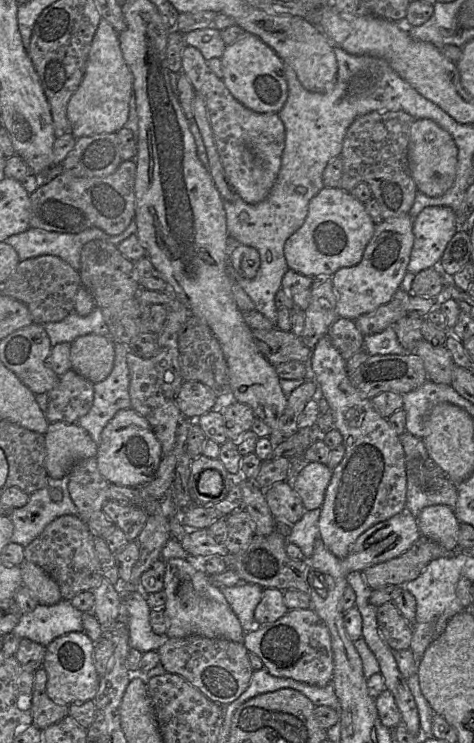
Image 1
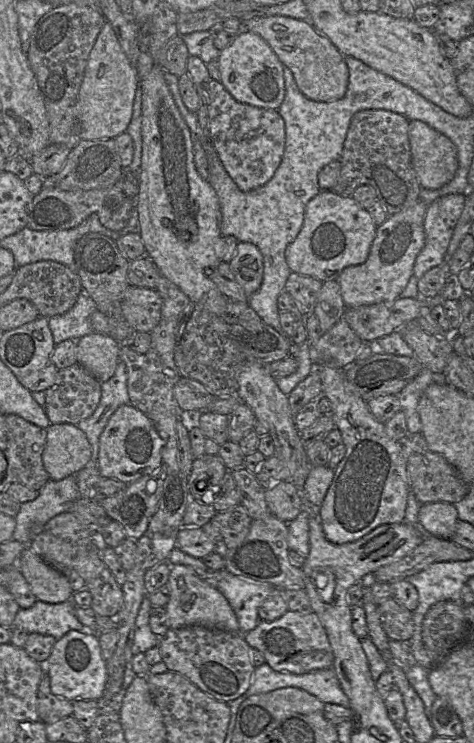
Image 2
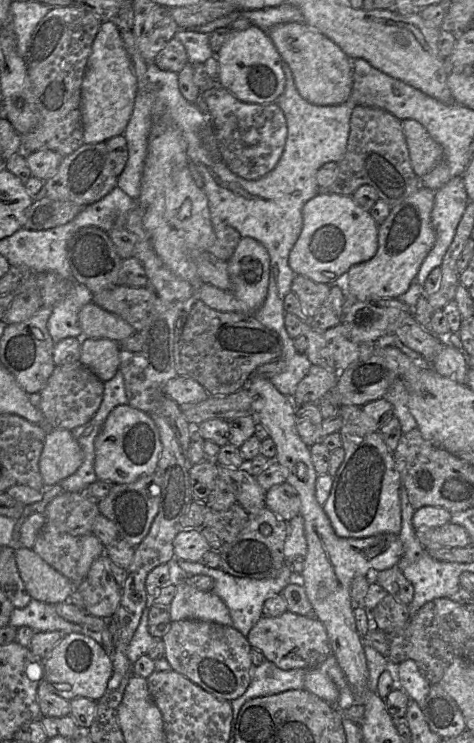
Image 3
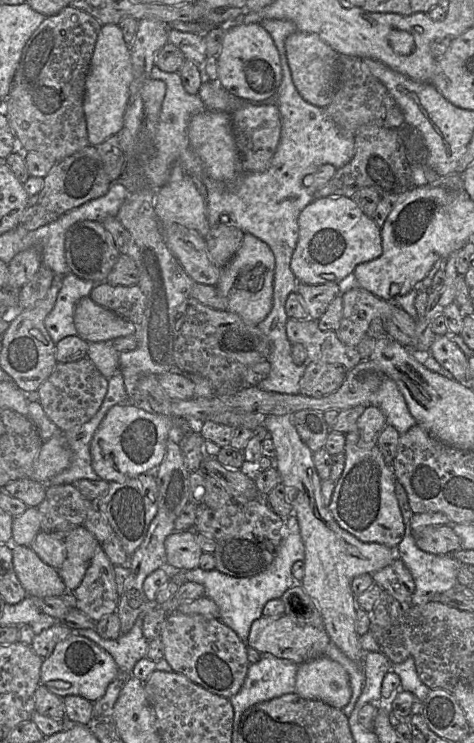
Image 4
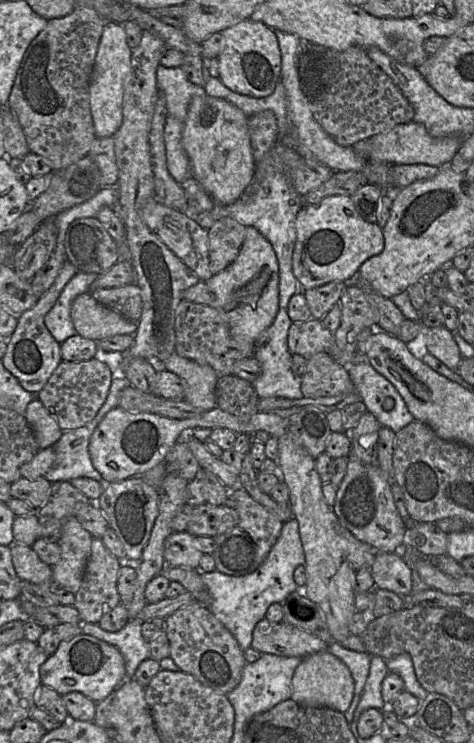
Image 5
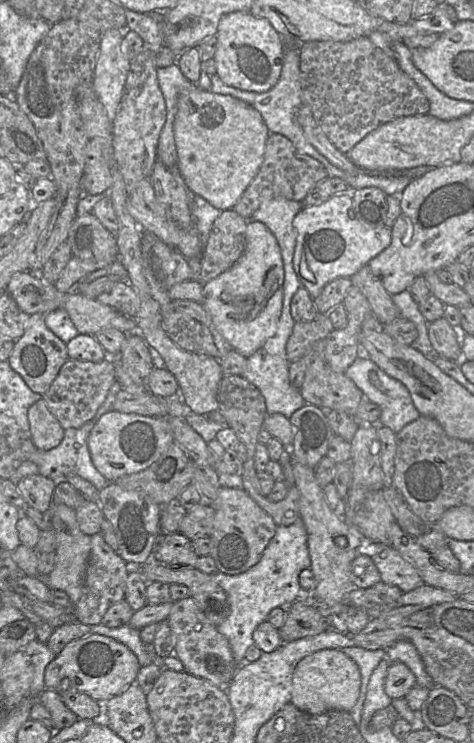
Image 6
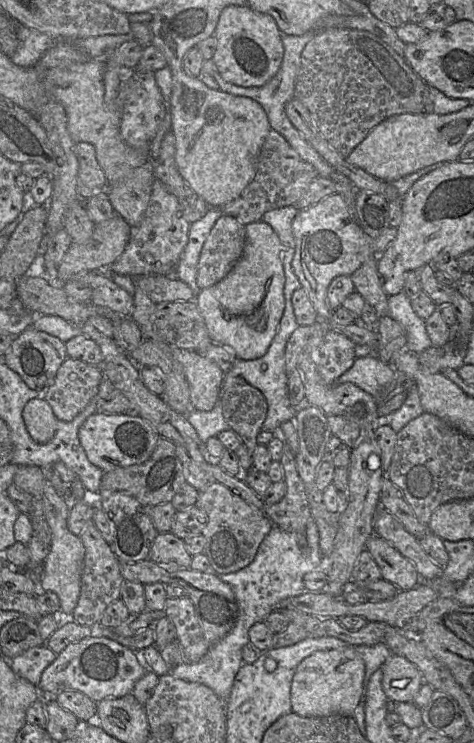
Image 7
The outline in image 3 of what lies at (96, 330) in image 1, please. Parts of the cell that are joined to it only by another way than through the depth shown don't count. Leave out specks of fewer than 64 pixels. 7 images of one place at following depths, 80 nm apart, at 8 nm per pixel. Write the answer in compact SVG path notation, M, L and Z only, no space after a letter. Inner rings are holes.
M72 283L67 295L54 305L47 321L47 329L54 343L68 337L82 338L78 314L92 299L93 293L85 285Z

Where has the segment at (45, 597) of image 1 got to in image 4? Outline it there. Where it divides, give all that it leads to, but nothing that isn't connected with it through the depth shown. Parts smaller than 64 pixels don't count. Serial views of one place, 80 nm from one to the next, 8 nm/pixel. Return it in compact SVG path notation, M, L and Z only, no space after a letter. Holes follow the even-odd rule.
M16 545L13 550L16 576L28 597L61 597L66 586L58 570L44 563L30 546Z

